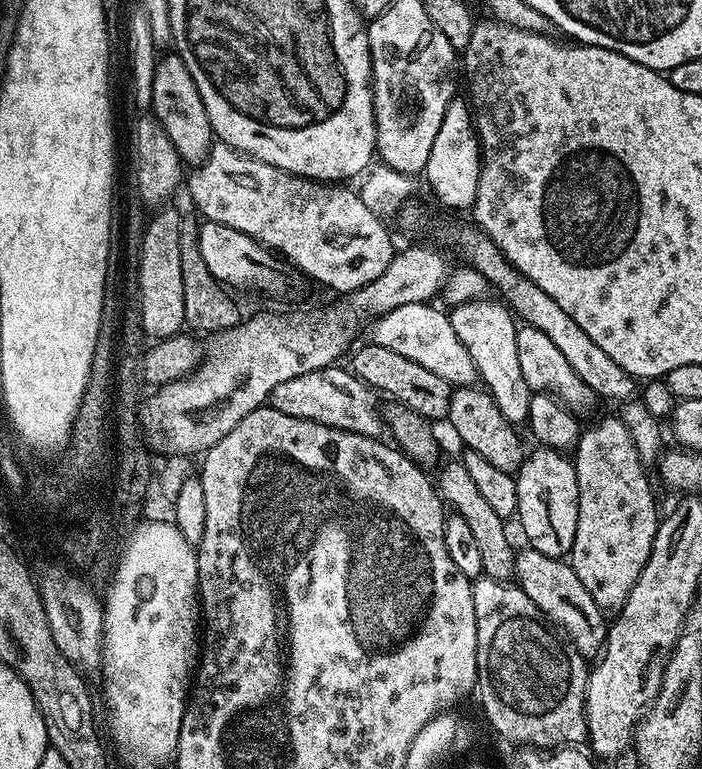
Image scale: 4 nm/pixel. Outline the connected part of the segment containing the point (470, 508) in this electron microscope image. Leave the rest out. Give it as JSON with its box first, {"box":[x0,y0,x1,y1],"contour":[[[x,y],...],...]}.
{"box":[438,458,517,584],"contour":[[[456,458],[449,462],[444,474],[438,479],[438,491],[449,505],[454,507],[455,515],[466,518],[470,522],[470,531],[474,533],[474,542],[478,546],[478,554],[482,558],[482,570],[487,579],[497,584],[508,584],[516,574],[517,549],[508,541],[508,532],[504,529],[505,517],[499,516],[476,489],[475,483],[466,471],[463,459]]]}

